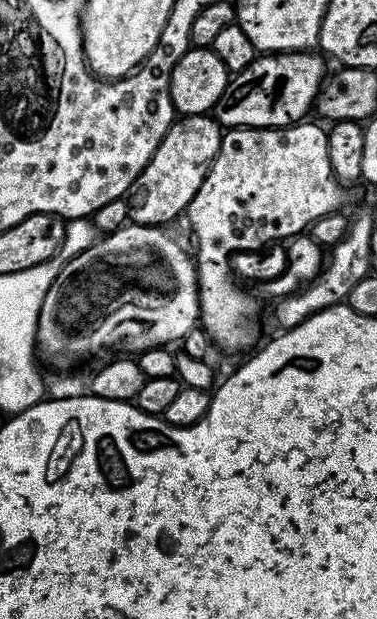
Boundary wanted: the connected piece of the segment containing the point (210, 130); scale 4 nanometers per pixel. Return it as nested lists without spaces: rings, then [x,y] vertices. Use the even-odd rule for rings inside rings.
[[[186,115],[167,128],[162,142],[156,147],[152,159],[142,169],[142,174],[137,177],[128,194],[130,201],[129,220],[135,225],[152,225],[155,227],[169,226],[169,221],[174,221],[178,216],[185,214],[190,208],[196,191],[200,191],[200,183],[204,183],[206,173],[210,170],[210,162],[218,154],[222,142],[223,130],[217,120],[210,115]]]

